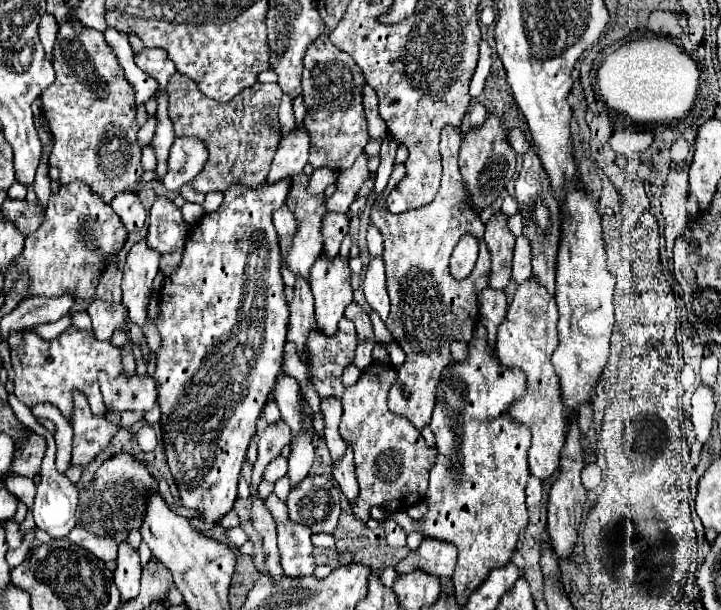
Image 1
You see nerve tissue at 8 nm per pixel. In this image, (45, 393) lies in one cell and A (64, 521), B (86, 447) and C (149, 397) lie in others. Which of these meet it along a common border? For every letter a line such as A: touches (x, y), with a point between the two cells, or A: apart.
A: touches (21, 401)
B: touches (87, 403)
C: touches (100, 389)

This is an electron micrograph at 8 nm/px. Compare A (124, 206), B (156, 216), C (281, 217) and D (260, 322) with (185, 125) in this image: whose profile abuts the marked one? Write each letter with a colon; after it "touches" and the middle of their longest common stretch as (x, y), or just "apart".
A: apart
B: apart
C: apart
D: touches (246, 184)

